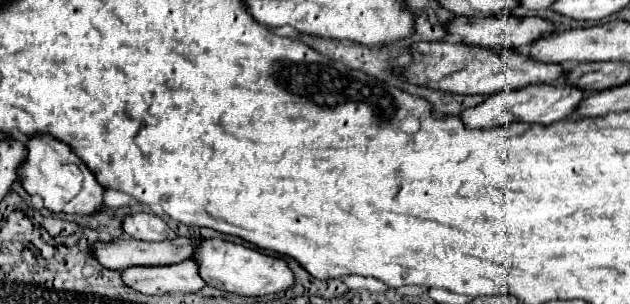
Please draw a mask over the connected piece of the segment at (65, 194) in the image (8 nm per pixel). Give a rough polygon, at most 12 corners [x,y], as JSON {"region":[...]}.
{"region":[[31,136],[21,184],[51,212],[103,212],[105,188],[71,148]]}

